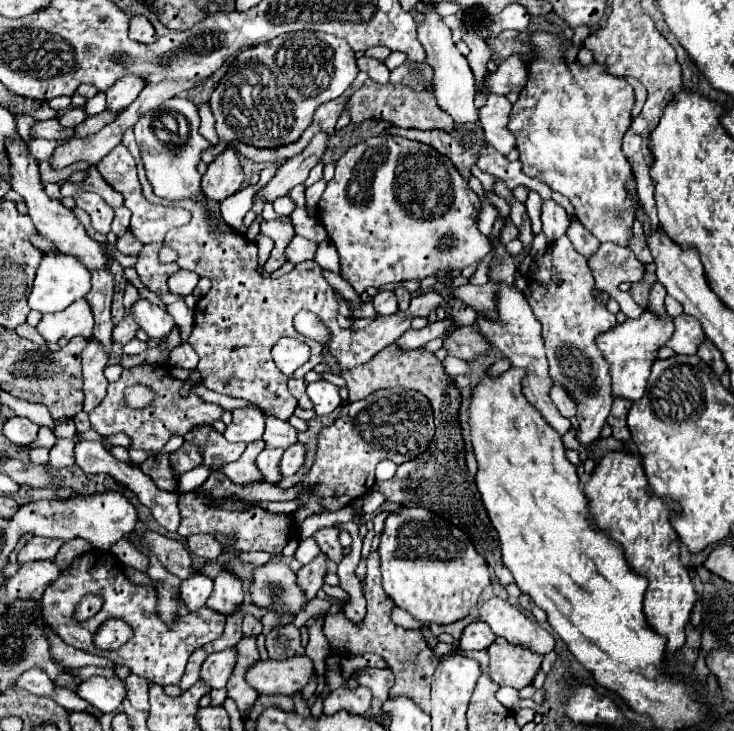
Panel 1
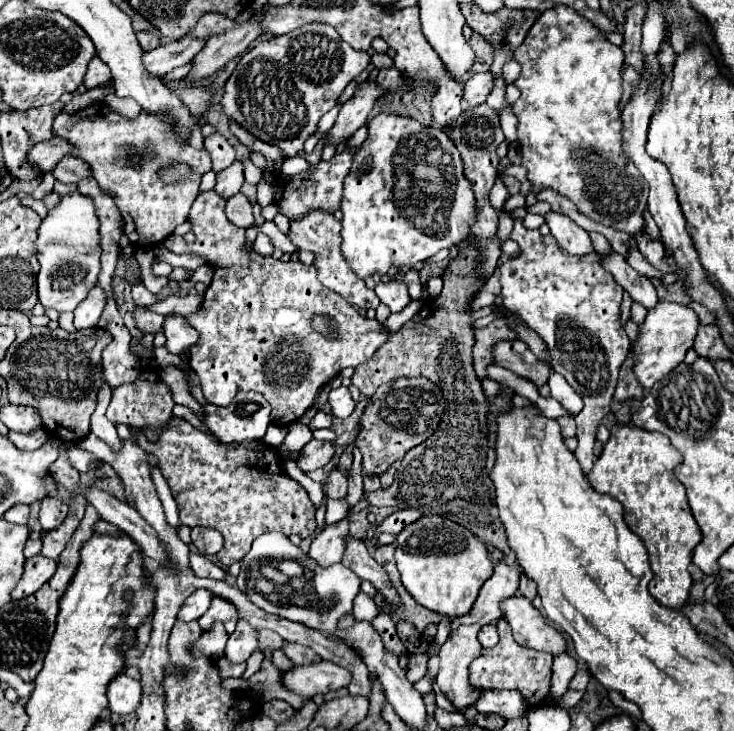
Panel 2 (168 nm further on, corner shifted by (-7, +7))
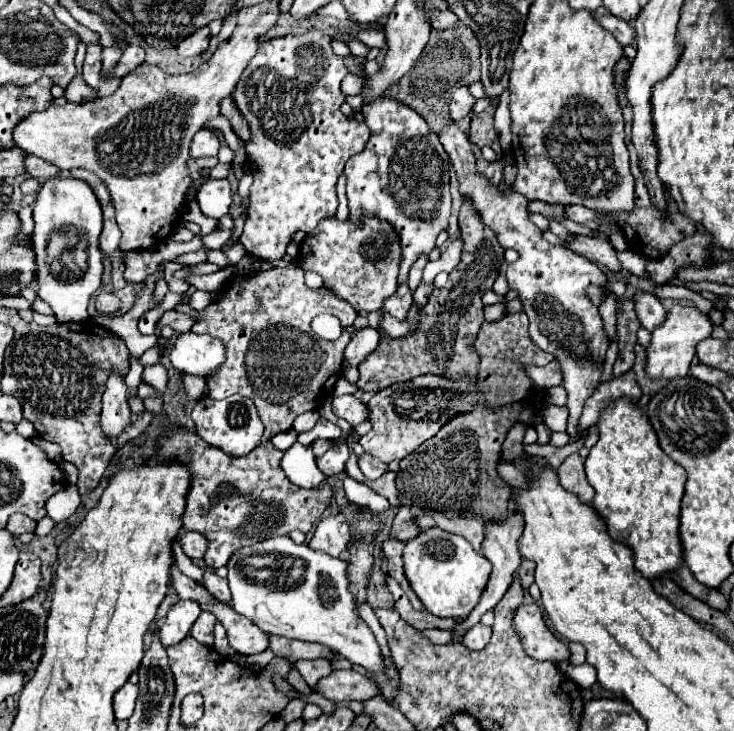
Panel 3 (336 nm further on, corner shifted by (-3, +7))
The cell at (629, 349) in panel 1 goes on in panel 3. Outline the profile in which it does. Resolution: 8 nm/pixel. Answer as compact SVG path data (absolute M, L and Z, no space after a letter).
M675 305L665 321L653 329L653 339L649 347L645 349L645 373L651 379L675 379L679 375L689 373L689 363L695 357L695 345L711 335L711 321L707 315L703 315L695 305Z

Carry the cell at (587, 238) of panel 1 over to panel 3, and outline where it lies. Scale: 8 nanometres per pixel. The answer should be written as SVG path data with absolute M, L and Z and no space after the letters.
M639 291L633 297L633 301L635 301L635 313L637 313L641 325L647 331L653 331L659 325L659 321L663 321L663 315L667 311L659 303L659 299L653 293L647 293L647 291Z

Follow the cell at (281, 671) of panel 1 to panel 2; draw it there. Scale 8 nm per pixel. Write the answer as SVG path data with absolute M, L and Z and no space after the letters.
M331 661L295 667L283 673L283 685L293 693L305 695L307 699L347 687L349 681L351 681L351 673Z

